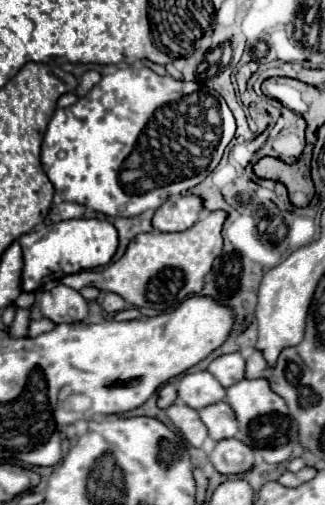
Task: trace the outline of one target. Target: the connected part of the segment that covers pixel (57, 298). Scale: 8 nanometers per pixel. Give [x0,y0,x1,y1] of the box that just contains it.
[39,286,87,324]

